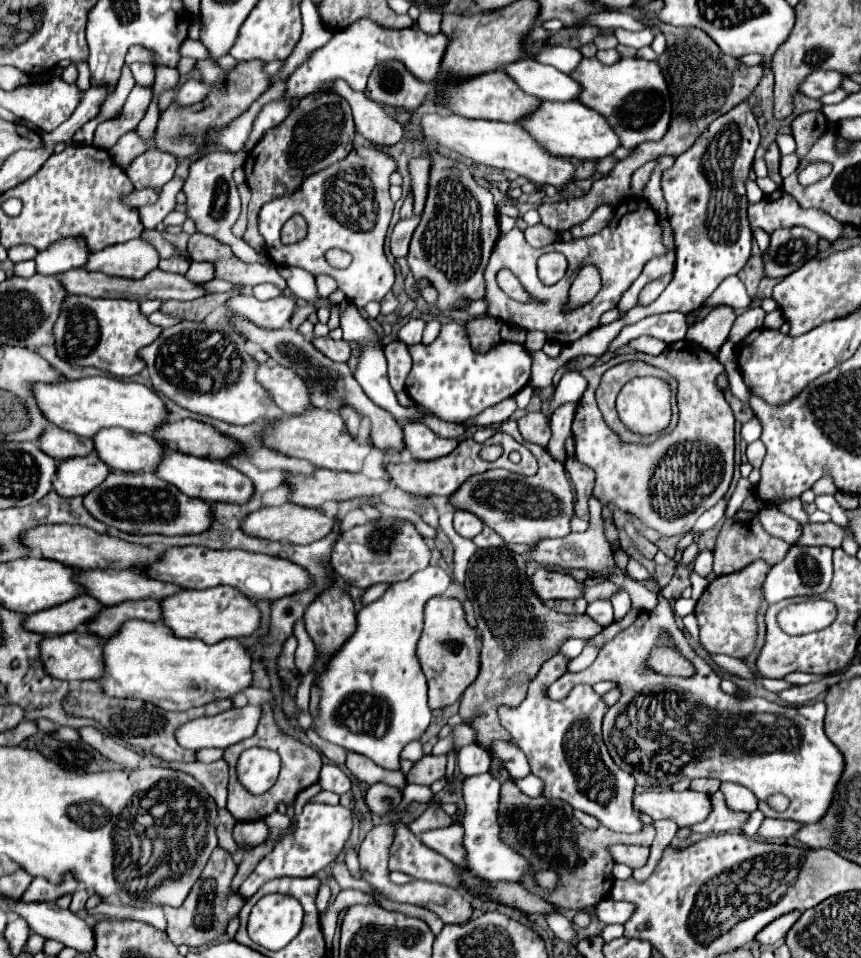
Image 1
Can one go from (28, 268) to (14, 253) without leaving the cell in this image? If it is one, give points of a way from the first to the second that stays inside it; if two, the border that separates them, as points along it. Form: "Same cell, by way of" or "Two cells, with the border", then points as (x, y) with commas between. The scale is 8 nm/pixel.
Two cells, with the border (15, 265), (18, 262), (35, 259)

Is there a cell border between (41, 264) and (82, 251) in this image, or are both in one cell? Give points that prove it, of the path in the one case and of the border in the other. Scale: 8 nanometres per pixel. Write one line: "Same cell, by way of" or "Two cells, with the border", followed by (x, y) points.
Same cell, by way of (75, 249)

